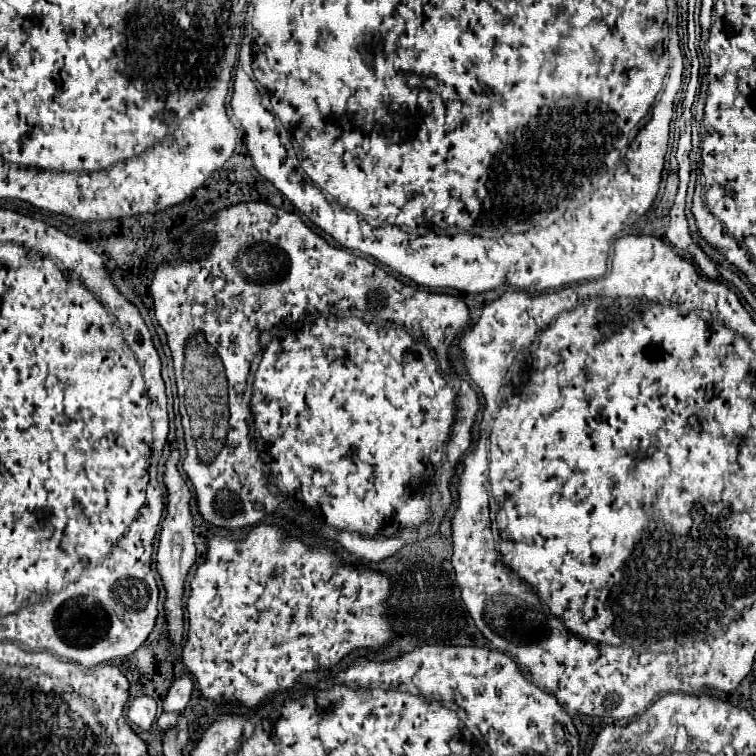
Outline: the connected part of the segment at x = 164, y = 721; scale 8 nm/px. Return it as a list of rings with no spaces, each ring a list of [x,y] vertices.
[[[162,713],[157,720],[157,726],[159,726],[159,730],[161,730],[161,734],[165,734],[165,732],[169,732],[175,724],[177,724],[177,718],[179,713]]]

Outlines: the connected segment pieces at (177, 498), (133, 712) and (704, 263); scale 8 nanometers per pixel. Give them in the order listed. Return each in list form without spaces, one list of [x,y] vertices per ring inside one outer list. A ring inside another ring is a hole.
[[[175,448],[169,456],[169,460],[165,462],[165,470],[163,470],[163,482],[167,488],[167,516],[163,520],[163,528],[161,528],[161,538],[159,538],[159,548],[157,548],[157,570],[163,578],[165,590],[167,590],[167,628],[171,634],[171,640],[175,644],[181,642],[181,634],[183,634],[183,606],[181,606],[181,594],[183,594],[183,582],[185,576],[189,572],[189,568],[195,564],[195,544],[193,544],[193,514],[189,508],[191,502],[191,492],[189,486],[185,482],[185,478],[179,474],[177,470],[177,462],[179,462],[179,450]]]
[[[139,696],[133,700],[133,704],[127,708],[127,718],[139,726],[141,730],[151,730],[155,718],[157,718],[157,704],[151,696]]]
[[[699,250],[699,258],[697,258],[695,262],[697,262],[697,266],[701,268],[701,272],[703,272],[707,278],[713,278],[713,280],[717,280],[717,278],[719,278],[717,264],[715,264],[709,256],[703,256],[703,254],[701,254],[701,250]]]

